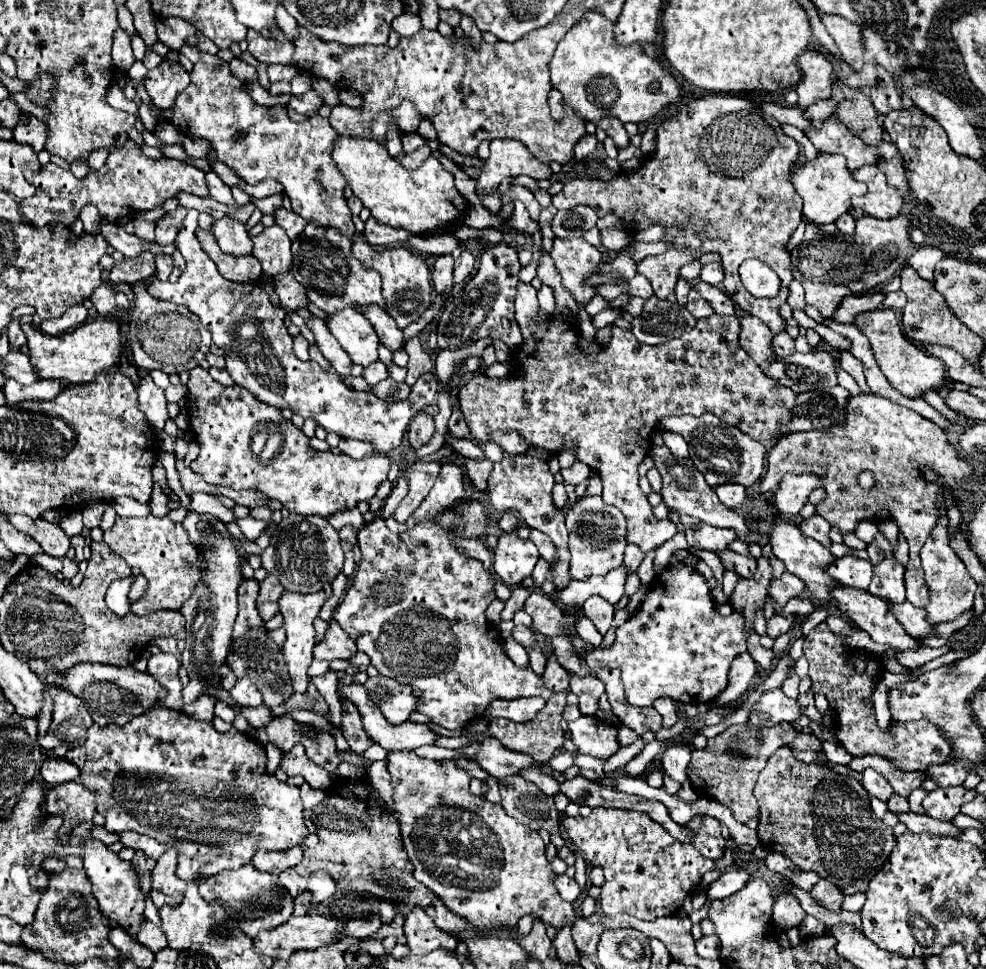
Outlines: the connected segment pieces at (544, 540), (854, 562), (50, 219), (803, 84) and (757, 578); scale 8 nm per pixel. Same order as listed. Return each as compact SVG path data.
M534 529L534 531L532 531L530 539L536 543L536 547L538 547L540 555L542 555L548 563L552 563L552 565L554 565L554 563L556 563L556 553L558 553L558 549L556 549L556 545L552 543L552 539L550 539L546 533L538 531L538 529Z
M846 555L842 559L836 559L832 565L828 565L826 571L830 577L838 579L842 585L848 585L854 589L868 589L874 567L868 559Z
M128 139L124 147L110 151L110 157L106 159L104 167L78 179L69 170L60 169L54 163L42 166L40 173L26 171L26 180L35 186L36 192L32 197L20 201L20 211L24 219L34 227L44 227L50 223L62 223L70 225L80 213L80 209L86 203L94 203L102 217L108 217L110 221L116 221L118 215L132 217L138 211L154 209L162 205L166 199L174 197L178 189L194 193L194 195L208 195L208 187L204 181L204 173L188 163L176 161L176 159L150 159L142 155L140 147Z
M808 49L798 57L802 79L796 85L798 105L810 107L816 99L828 99L832 95L832 71L834 65L822 51Z
M768 557L758 559L758 571L752 579L738 581L734 593L730 595L730 605L734 611L744 615L746 637L754 633L754 617L764 607L768 599L768 585L772 581L772 565Z

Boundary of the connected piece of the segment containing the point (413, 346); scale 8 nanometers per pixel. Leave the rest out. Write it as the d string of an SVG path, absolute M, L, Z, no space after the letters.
M412 337L404 349L410 355L410 361L408 361L408 377L406 377L405 382L413 386L420 375L424 375L424 373L428 373L428 371L434 369L434 359L432 359L430 353L426 353L422 349L418 337Z

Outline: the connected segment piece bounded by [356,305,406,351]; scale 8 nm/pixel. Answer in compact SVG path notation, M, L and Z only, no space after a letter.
M378 305L366 307L366 309L356 309L358 313L362 313L376 329L380 343L384 347L388 347L390 351L400 351L404 347L404 333L402 329L396 325L396 321L392 321L392 317L388 317L388 313L384 309L380 309Z

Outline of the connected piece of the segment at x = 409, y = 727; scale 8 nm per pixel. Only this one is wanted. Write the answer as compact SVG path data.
M360 683L338 685L338 695L344 701L356 705L364 723L364 731L372 741L380 743L386 751L404 751L404 749L410 751L420 745L432 745L438 737L422 723L412 723L412 721L404 721L404 725L388 723L378 705L370 701L368 691Z

